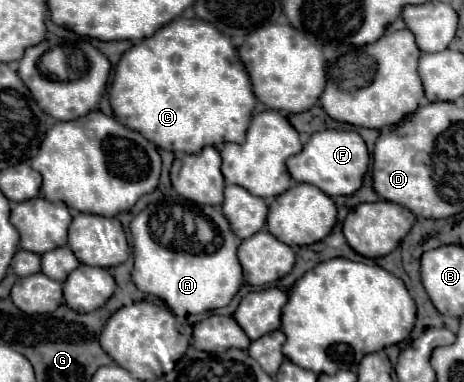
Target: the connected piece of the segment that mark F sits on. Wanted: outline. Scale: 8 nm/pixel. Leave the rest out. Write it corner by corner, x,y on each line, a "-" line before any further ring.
336,129
314,133
310,141
304,145
304,149
286,161
286,167
294,181
316,185
330,197
356,193
362,187
362,181
368,173
368,165
370,153
364,139
356,131
336,131

